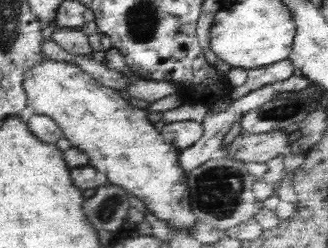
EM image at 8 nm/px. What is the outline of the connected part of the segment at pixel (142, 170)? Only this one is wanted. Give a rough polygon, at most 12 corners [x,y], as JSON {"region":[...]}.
{"region":[[68,61],[23,73],[109,183],[170,228],[197,220],[178,158],[121,93]]}

